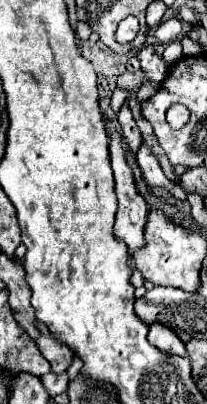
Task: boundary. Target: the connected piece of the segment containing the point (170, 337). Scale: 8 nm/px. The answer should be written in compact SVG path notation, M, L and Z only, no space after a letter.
M151 326L149 328L149 344L153 344L157 350L161 350L165 354L187 356L185 344L179 342L179 338L175 334L171 334L171 330L165 326Z

